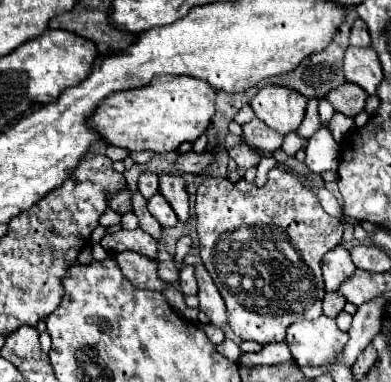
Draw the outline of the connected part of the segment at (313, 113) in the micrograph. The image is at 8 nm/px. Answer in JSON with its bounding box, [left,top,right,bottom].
[298,98,320,138]

